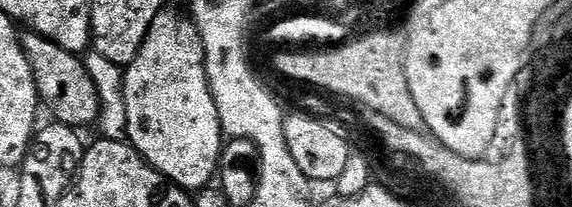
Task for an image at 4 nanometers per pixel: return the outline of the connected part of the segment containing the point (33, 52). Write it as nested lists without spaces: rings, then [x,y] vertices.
[[[32,31],[26,32],[20,38],[21,50],[24,51],[33,78],[37,84],[37,96],[40,104],[53,112],[52,120],[63,125],[82,127],[94,124],[95,118],[101,111],[101,100],[97,98],[97,88],[93,86],[93,73],[81,62],[82,58],[76,53],[63,51],[46,37],[41,37]]]

